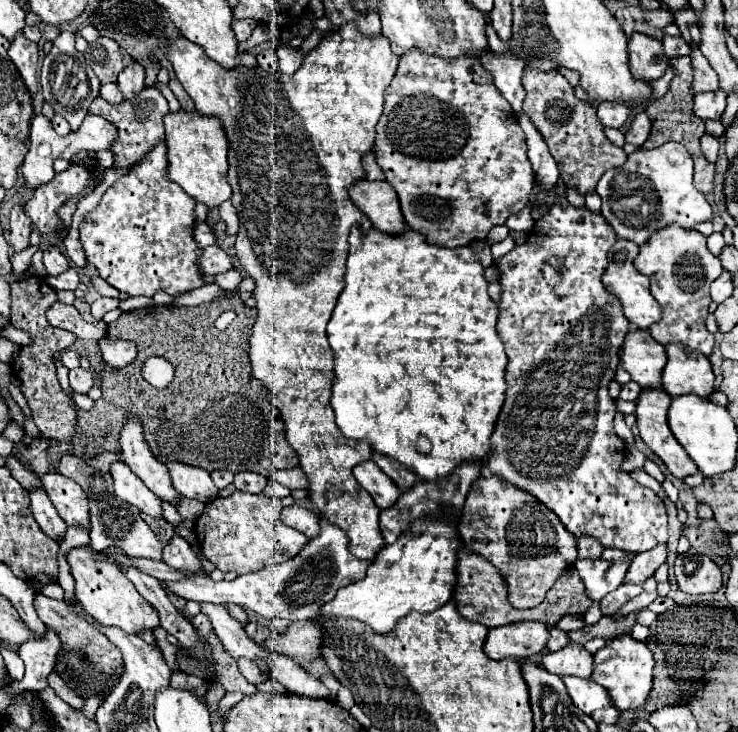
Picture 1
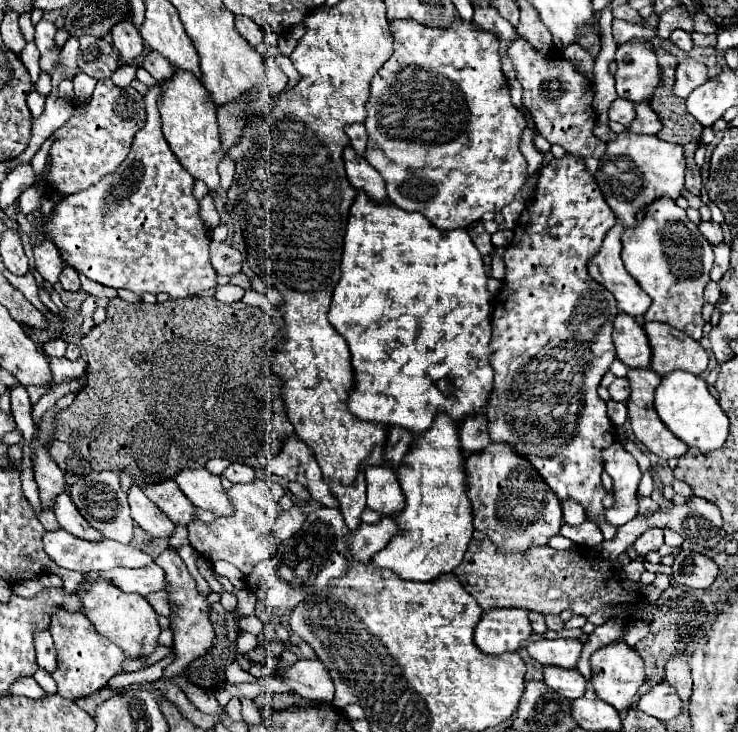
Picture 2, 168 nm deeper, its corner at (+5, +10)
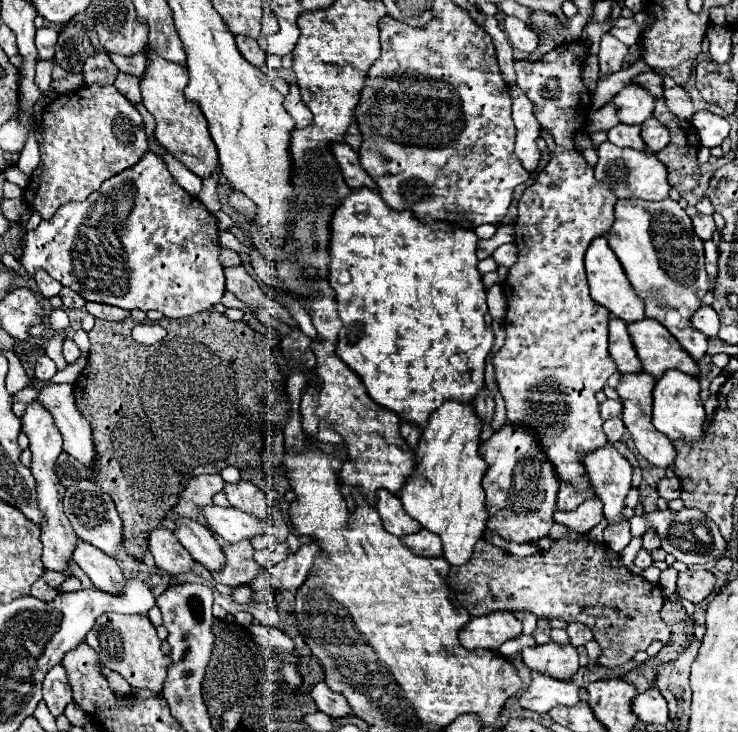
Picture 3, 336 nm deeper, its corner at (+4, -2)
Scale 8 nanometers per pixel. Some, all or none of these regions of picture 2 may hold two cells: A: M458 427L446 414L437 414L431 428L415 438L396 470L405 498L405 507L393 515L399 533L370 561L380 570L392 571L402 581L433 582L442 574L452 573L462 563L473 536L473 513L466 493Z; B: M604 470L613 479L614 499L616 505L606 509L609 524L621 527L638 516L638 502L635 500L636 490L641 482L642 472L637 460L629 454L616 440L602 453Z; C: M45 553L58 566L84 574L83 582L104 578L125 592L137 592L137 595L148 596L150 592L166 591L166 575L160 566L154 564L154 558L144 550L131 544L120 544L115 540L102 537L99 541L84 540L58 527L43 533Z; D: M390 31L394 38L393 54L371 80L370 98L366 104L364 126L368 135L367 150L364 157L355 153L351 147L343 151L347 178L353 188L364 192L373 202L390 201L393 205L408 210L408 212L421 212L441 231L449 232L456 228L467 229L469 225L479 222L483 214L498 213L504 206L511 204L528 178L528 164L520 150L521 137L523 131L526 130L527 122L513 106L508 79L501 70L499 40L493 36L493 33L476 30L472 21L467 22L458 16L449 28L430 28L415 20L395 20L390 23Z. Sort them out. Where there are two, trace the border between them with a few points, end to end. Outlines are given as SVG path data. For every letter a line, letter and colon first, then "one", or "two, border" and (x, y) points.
A: one
B: one
C: two, border (153, 564), (145, 564), (134, 568), (119, 566), (108, 570), (90, 571), (84, 575)
D: two, border (364, 156), (364, 159), (381, 176), (385, 184), (388, 200)

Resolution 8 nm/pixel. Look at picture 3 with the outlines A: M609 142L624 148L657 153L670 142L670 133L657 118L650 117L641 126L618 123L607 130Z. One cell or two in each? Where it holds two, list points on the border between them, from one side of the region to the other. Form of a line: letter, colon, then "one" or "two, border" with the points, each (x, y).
A: two, border (641, 126), (641, 137), (645, 145), (652, 151)

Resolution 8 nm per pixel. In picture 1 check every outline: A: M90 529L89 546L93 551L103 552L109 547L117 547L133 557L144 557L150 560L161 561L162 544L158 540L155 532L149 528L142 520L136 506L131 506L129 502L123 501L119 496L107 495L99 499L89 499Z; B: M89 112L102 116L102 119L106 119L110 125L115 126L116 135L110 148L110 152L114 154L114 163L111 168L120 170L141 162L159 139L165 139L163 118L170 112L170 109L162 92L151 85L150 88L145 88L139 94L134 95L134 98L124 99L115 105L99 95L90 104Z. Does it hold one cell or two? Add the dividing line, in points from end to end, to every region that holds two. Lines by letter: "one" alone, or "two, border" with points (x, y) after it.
A: one
B: one

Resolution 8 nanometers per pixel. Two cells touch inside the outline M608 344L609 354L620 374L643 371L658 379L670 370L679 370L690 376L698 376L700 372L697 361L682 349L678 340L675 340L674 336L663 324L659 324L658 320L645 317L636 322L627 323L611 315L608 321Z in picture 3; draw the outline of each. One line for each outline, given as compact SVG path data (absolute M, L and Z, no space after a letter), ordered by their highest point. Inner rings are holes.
M611 315L608 321L609 354L620 374L642 371L642 364L627 330L627 322Z
M645 317L627 323L632 344L640 358L642 371L655 379L666 371L679 370L690 376L698 376L700 367L697 361L682 349L678 340L658 320Z

